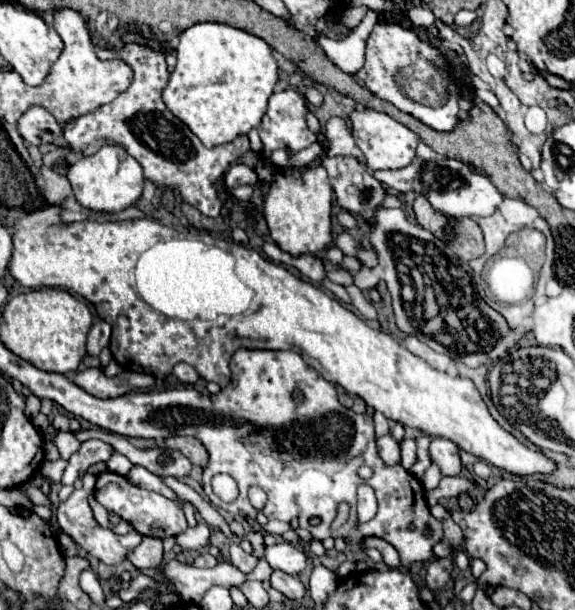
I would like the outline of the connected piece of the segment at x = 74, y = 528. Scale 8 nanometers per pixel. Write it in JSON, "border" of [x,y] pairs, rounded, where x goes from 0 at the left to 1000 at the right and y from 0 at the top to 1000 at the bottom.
{"border":[[[150,777],[144,785],[144,797],[139,802],[130,802],[120,816],[106,823],[97,836],[97,854],[104,861],[104,867],[111,874],[118,874],[143,900],[150,900],[160,913],[170,913],[177,923],[184,926],[202,926],[209,920],[219,916],[219,907],[230,903],[230,897],[240,897],[247,887],[247,877],[230,870],[223,877],[202,877],[195,867],[174,864],[170,854],[163,851],[163,841],[157,834],[153,815],[163,807],[167,782],[160,777]]]}

